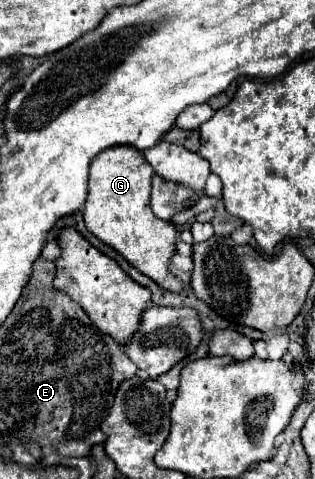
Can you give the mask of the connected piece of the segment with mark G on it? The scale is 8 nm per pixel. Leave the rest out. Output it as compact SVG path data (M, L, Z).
M130 145L98 153L90 165L88 197L82 211L84 223L92 235L114 247L140 273L154 279L160 287L178 293L182 289L182 283L168 275L168 261L174 255L178 233L168 221L158 219L150 209L152 175L154 173L148 161L144 161L142 153L136 153L136 148Z

